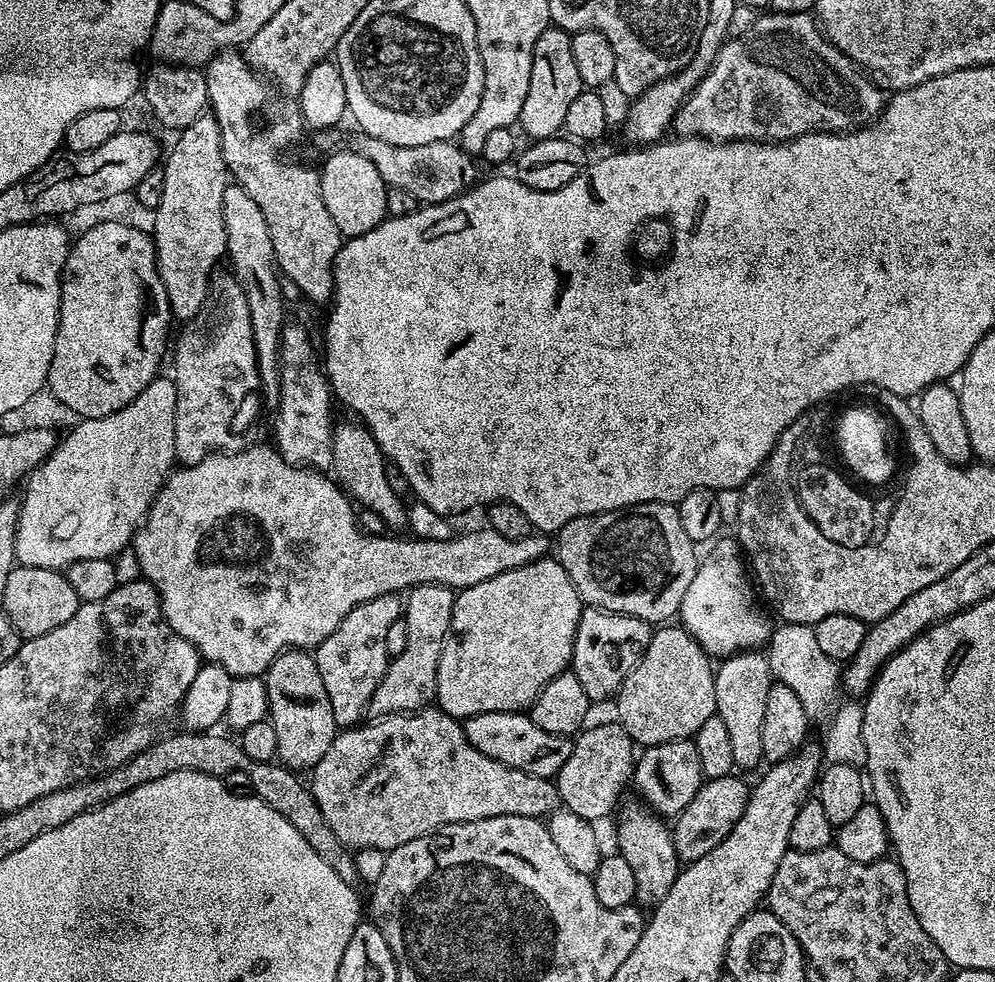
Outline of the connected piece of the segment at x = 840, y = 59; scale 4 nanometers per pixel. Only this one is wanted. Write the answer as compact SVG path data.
M772 10L757 15L754 26L750 26L746 34L738 34L724 41L714 66L710 66L710 70L678 110L674 132L680 138L699 136L713 142L779 142L793 140L820 129L852 130L872 123L884 110L885 93L880 93L867 78L849 56L832 45L815 15Z

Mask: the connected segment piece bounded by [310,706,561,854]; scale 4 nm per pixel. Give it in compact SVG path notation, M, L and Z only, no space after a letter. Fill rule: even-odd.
M438 706L421 708L419 712L406 712L399 716L382 716L371 722L361 723L351 730L337 731L334 742L330 742L330 750L326 750L326 754L322 754L322 758L316 763L315 768L311 769L310 776L312 776L310 787L318 802L318 810L322 810L322 818L326 818L330 830L334 830L334 834L338 834L338 842L342 842L350 850L377 848L387 854L398 846L406 846L406 842L419 836L427 836L428 833L436 831L446 824L478 822L482 818L498 818L499 816L544 818L561 807L560 795L555 783L549 777L526 774L522 770L514 770L510 766L506 766L494 758L486 758L486 754L482 754L478 750L474 750L474 746L470 746L464 733L463 723L457 717L442 711Z

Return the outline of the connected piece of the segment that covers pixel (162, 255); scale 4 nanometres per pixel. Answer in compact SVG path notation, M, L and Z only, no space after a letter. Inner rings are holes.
M211 114L194 118L190 126L179 129L177 136L180 137L169 152L167 149L162 164L166 186L162 202L154 210L156 221L150 227L150 235L156 245L156 269L166 290L171 315L187 322L208 303L216 263L226 256L222 198L230 173L222 154L222 134Z

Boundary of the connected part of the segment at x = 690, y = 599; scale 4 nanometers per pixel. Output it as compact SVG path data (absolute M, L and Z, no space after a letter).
M722 536L713 546L711 555L697 565L694 581L686 590L678 616L682 618L681 625L709 657L727 658L737 652L753 651L767 645L772 625L756 600L757 593L739 543L733 537Z

